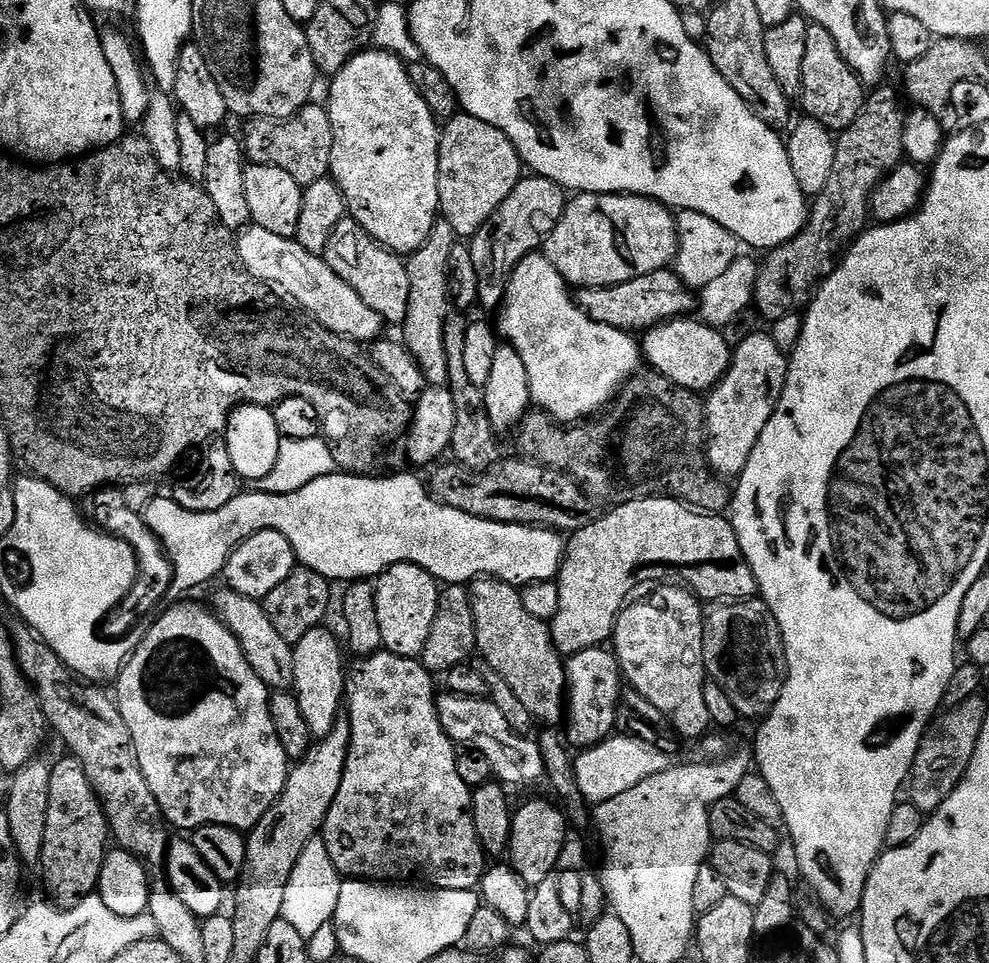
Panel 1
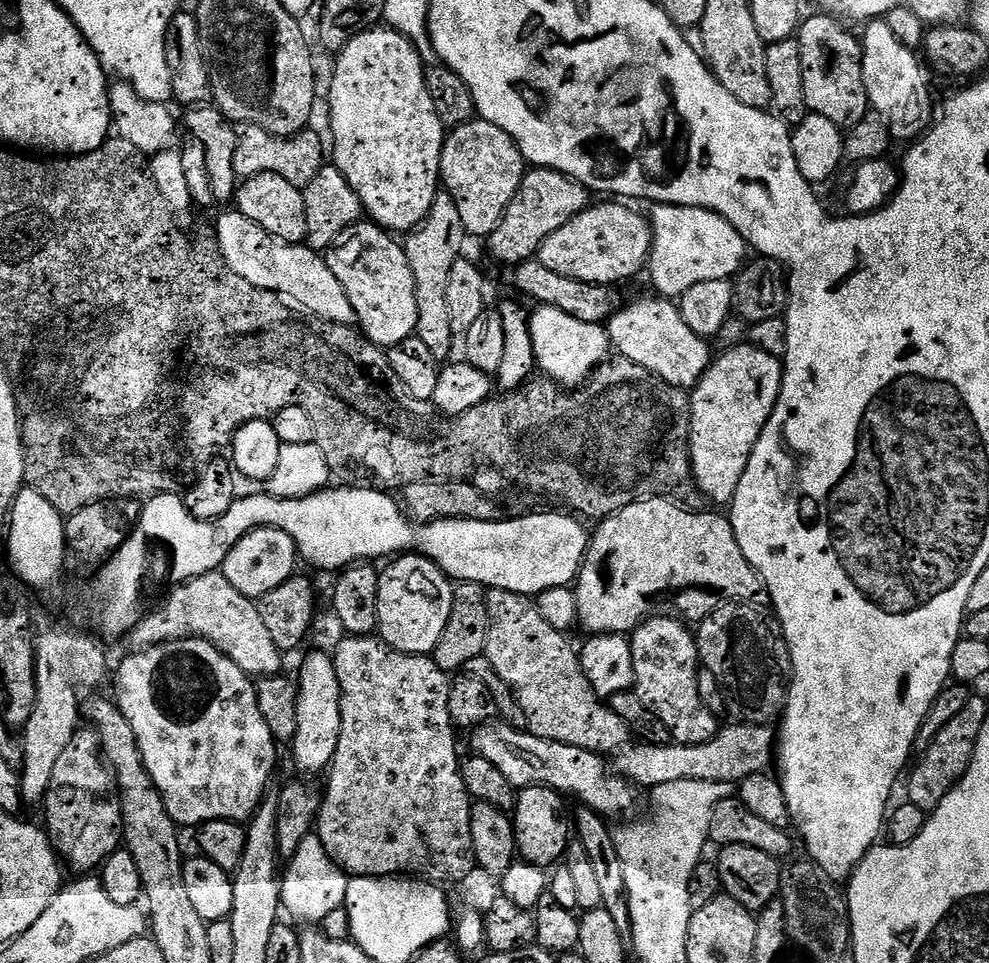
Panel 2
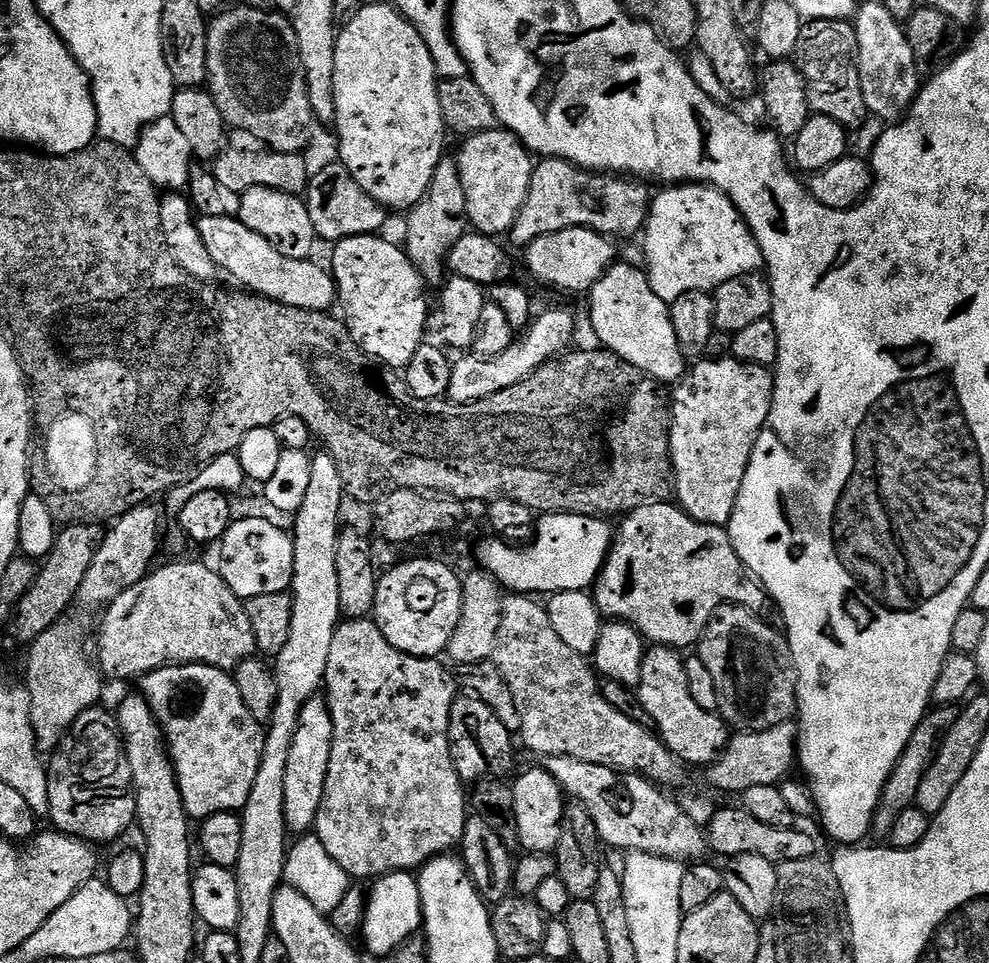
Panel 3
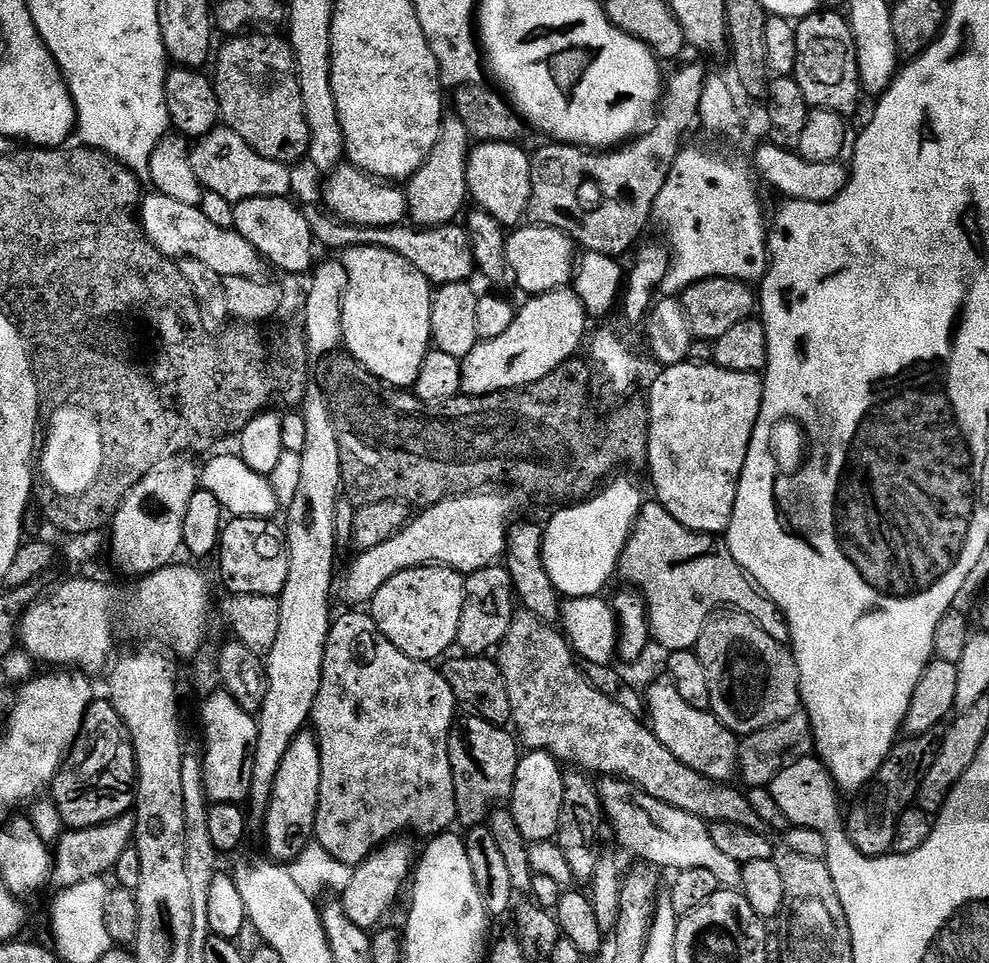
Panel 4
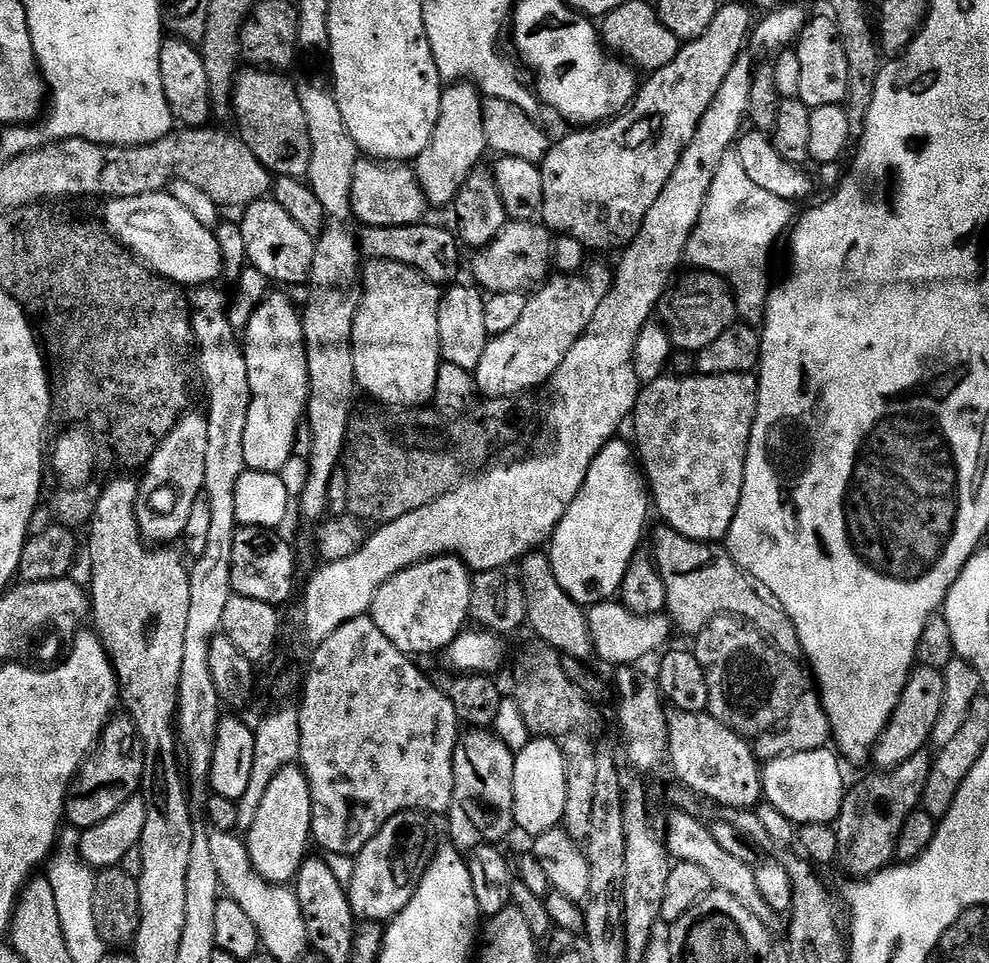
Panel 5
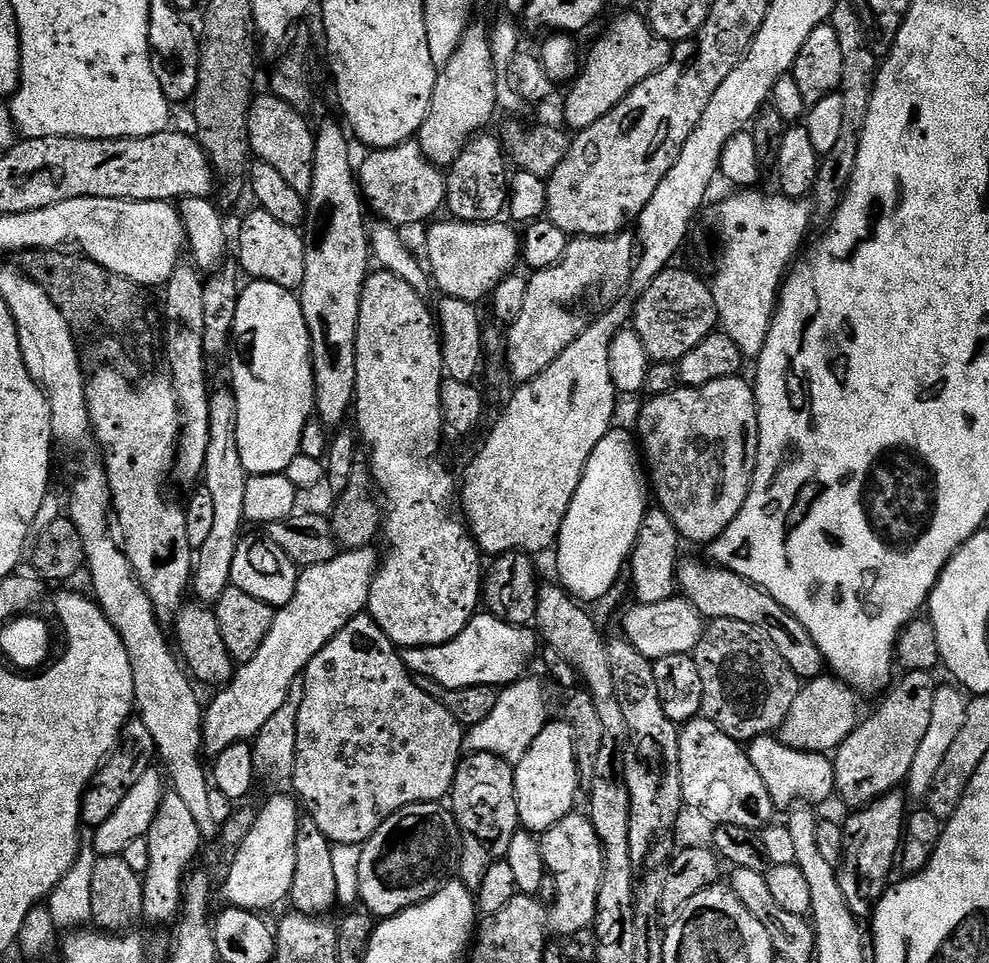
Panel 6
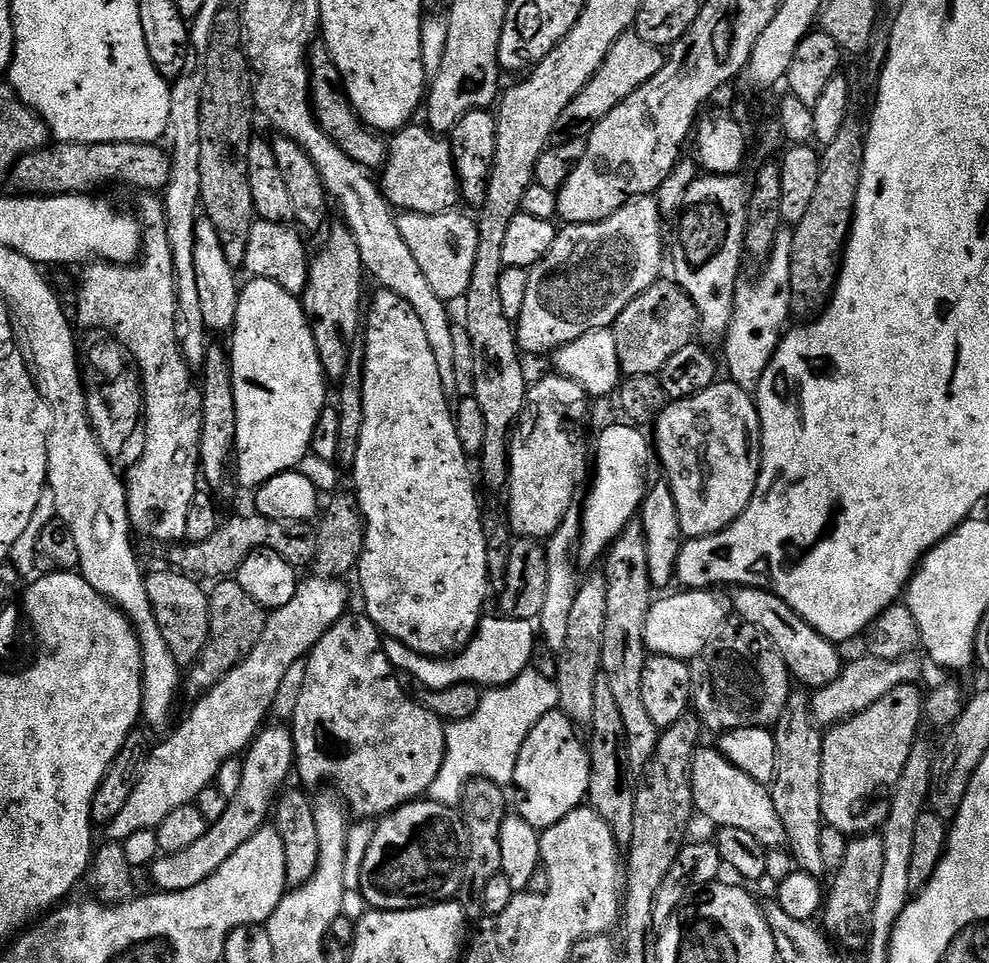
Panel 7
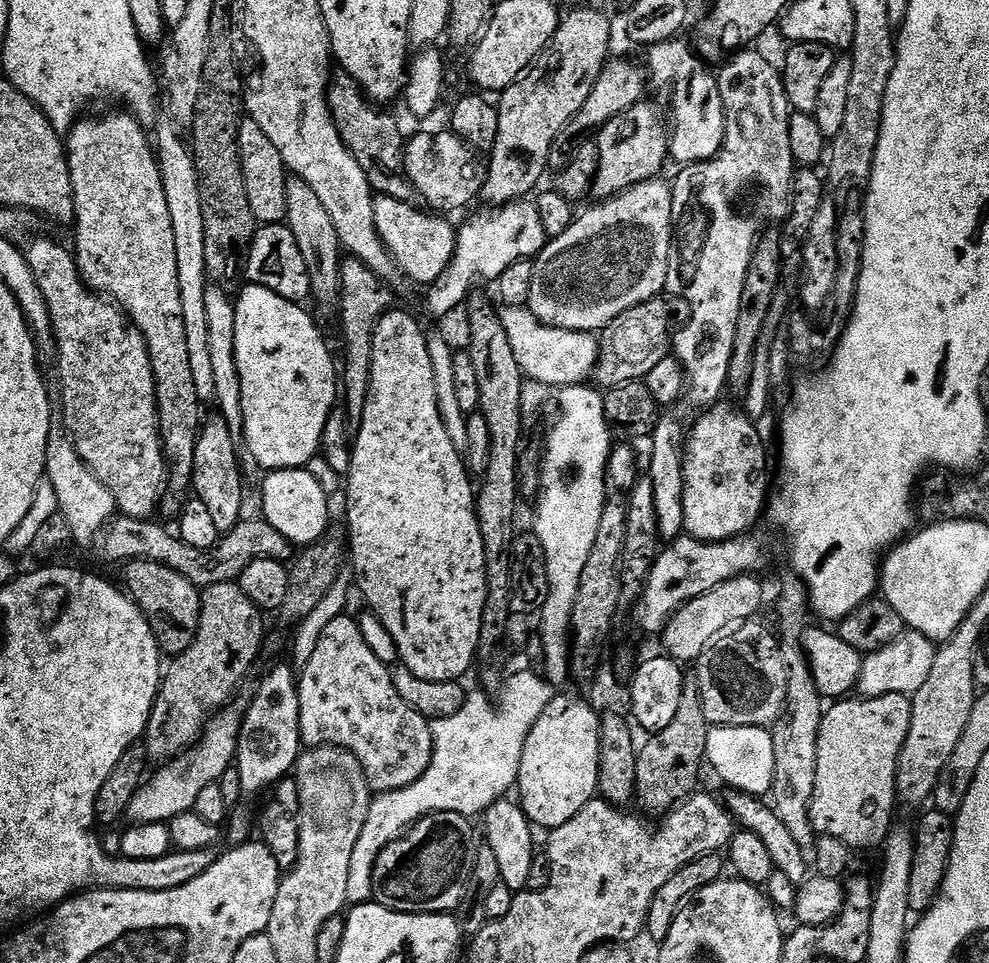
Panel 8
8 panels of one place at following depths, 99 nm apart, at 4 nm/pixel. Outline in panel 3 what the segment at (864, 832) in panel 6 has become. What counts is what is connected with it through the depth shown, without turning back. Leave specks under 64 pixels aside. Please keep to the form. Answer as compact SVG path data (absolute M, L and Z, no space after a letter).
M952 706L933 707L918 722L918 730L910 734L910 742L906 742L906 750L902 750L902 758L894 766L890 778L880 795L880 801L872 814L872 832L886 838L890 834L890 826L898 819L902 810L913 807L918 794L918 786L922 786L922 778L926 778L926 770L934 766L934 758L938 758L938 750L942 750L942 742L946 742L946 734L950 734L950 726L954 726L957 709Z

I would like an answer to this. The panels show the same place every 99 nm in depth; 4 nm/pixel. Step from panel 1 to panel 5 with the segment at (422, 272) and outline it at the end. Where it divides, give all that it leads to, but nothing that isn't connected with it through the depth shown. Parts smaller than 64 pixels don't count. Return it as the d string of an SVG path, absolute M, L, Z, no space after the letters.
M465 82L465 84L452 84L444 88L442 94L442 106L438 114L438 126L434 126L434 138L430 138L430 142L426 146L426 150L422 150L422 154L417 156L414 161L416 177L422 186L424 196L428 199L429 205L433 209L447 209L458 198L458 190L462 190L463 183L466 178L470 178L470 174L476 168L481 167L484 152L489 151L486 142L486 130L482 126L482 106L484 100L482 93L475 84Z

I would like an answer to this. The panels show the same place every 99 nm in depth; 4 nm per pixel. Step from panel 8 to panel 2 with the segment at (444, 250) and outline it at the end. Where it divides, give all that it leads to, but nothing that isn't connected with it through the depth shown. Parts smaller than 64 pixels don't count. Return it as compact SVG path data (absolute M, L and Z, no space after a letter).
M624 202L593 203L562 230L554 230L542 242L538 258L546 270L587 284L620 286L623 280L645 271L652 254L652 226L647 215L639 216Z

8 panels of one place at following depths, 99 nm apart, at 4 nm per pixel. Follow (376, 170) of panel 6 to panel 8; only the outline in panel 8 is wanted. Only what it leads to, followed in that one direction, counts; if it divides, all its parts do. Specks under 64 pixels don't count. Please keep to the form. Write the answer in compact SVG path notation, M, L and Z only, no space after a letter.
M445 130L431 136L420 132L404 145L404 173L416 187L417 197L429 204L427 207L436 214L460 212L467 204L472 204L484 191L485 173L474 149L464 143L455 132Z

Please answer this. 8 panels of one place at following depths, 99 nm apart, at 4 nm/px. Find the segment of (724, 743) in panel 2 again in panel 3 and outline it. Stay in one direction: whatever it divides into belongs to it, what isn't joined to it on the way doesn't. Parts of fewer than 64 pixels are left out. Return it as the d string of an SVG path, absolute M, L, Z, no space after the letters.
M792 720L782 722L778 726L770 726L770 730L757 732L737 731L729 739L716 761L707 765L708 780L722 792L743 794L752 786L779 785L798 760L798 728Z

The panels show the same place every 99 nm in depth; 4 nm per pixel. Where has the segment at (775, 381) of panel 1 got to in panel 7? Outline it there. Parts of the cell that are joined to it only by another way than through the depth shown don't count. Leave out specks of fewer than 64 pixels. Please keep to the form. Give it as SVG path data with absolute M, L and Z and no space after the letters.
M731 382L711 384L709 388L694 394L690 398L668 403L662 410L662 414L656 419L654 431L656 431L654 456L657 461L660 459L660 464L664 467L663 479L668 483L674 494L674 503L678 506L678 522L684 537L697 540L703 536L713 536L719 532L725 532L743 514L746 506L750 506L750 498L754 498L754 490L758 486L758 478L760 477L760 411L756 408L753 393L742 390L737 384Z

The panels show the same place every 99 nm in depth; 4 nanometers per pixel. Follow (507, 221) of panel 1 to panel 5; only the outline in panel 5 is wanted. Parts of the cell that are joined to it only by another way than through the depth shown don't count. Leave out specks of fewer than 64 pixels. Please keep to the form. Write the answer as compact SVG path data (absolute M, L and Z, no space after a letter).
M721 3L720 9L714 14L714 22L710 22L710 30L706 30L706 34L702 34L698 38L687 41L681 47L680 53L674 58L674 62L670 62L670 66L662 66L662 70L651 73L647 77L648 81L645 84L643 81L639 85L636 96L632 99L632 103L620 115L612 117L611 120L603 124L584 126L579 130L569 131L566 138L553 143L552 149L548 151L546 158L538 166L542 174L542 206L540 207L540 216L543 223L553 233L574 238L588 250L597 248L600 252L612 252L615 248L617 250L627 248L628 243L638 234L640 224L646 218L646 214L650 214L650 206L654 206L654 202L658 202L658 194L662 194L666 182L670 182L670 178L674 174L674 166L678 166L678 162L682 158L686 146L690 146L690 142L698 130L698 122L702 122L706 110L710 110L710 106L714 102L714 94L718 94L723 80L726 79L726 74L730 74L730 66L734 66L734 62L745 51L744 43L746 45L749 43L750 33L754 27L754 19L752 20L753 9L751 7L749 8L744 4Z

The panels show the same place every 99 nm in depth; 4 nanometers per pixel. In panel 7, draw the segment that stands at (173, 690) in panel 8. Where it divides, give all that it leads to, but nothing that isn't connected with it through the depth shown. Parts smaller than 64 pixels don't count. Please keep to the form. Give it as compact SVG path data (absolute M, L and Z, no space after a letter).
M224 578L213 583L208 601L210 602L210 638L206 642L198 662L192 665L186 676L187 683L189 680L194 687L200 688L199 690L212 688L222 678L226 678L226 674L230 674L230 670L234 670L234 666L238 666L244 661L250 654L250 650L254 650L254 646L258 646L258 638L262 638L262 630L269 618L269 613L261 604L254 602L254 598L250 598L250 594L246 594L246 590L242 590L242 586L234 578Z

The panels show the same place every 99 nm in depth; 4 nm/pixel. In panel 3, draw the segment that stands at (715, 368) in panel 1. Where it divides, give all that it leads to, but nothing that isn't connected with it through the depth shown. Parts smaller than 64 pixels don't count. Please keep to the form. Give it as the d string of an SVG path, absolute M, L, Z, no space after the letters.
M620 263L609 264L587 297L592 332L607 351L630 362L630 366L642 370L661 385L675 385L686 371L686 357L674 332L672 309L654 294L643 267Z

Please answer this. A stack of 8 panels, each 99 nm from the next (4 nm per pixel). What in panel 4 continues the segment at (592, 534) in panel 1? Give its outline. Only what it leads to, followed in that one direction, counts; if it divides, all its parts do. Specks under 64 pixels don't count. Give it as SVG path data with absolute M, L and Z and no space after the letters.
M655 502L645 503L641 507L632 534L624 547L624 553L620 555L619 579L624 579L625 585L639 590L644 594L644 601L648 604L648 621L652 631L652 639L658 645L665 648L665 653L687 652L695 649L698 638L706 626L706 622L712 617L713 612L727 606L729 609L745 612L751 620L757 620L780 644L788 644L792 639L788 619L783 610L775 604L760 587L756 585L748 573L734 562L727 543L719 535L706 532L691 532L682 522L675 520L661 504Z

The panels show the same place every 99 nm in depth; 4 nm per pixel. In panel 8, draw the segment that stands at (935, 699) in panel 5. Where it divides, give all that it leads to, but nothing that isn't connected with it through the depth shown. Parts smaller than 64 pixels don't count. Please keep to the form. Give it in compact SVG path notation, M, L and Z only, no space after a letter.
M886 694L878 698L841 698L825 711L818 730L818 774L810 806L810 820L820 836L840 839L851 850L879 849L885 843L894 827L892 811L898 808L896 767L906 734L910 734L911 717L912 701L902 694Z

